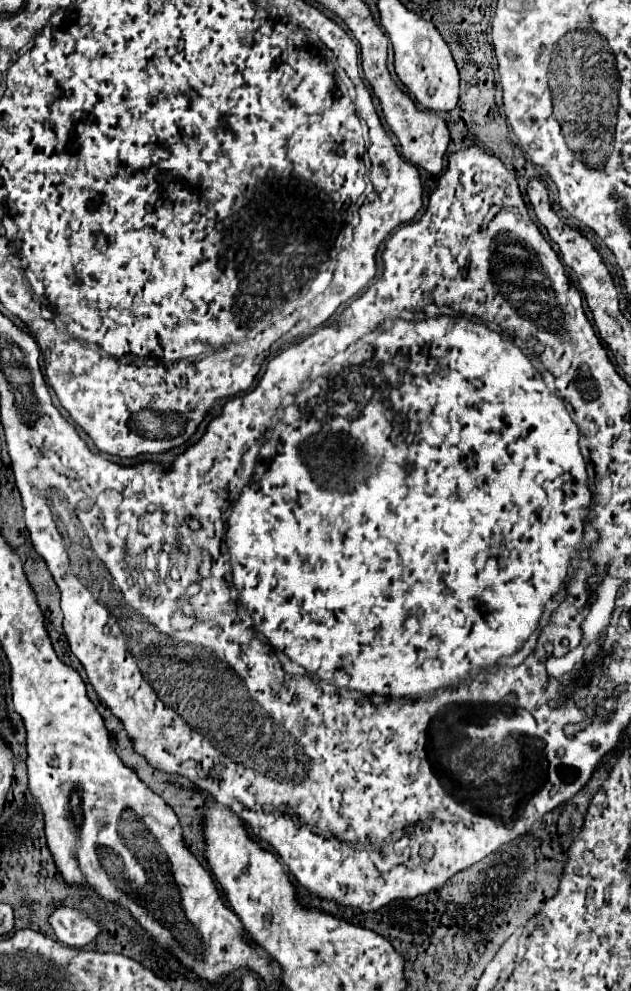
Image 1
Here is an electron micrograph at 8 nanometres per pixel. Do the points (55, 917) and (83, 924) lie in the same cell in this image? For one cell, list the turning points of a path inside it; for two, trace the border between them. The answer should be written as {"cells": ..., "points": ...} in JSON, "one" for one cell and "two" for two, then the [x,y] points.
{"cells":"one","points":[[78,918]]}

